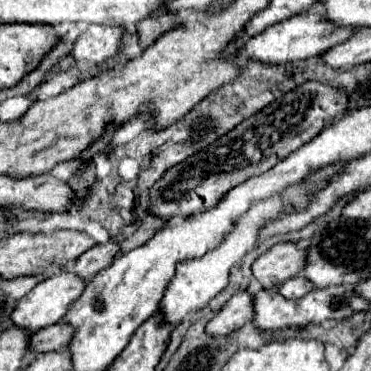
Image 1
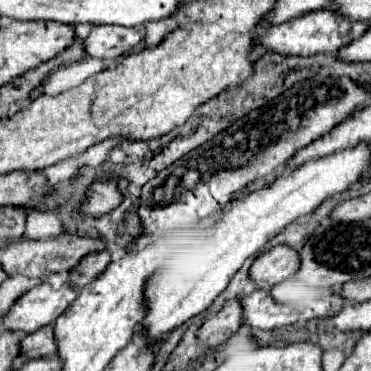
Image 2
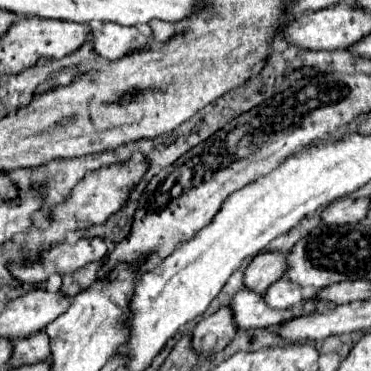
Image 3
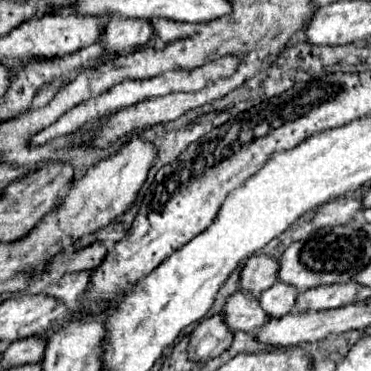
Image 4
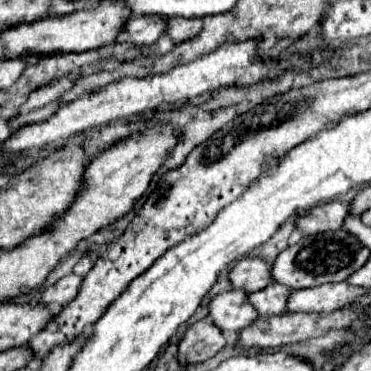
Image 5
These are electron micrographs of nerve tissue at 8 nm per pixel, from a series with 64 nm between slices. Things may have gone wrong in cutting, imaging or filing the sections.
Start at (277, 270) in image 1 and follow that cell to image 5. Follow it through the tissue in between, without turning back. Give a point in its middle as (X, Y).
(253, 274)

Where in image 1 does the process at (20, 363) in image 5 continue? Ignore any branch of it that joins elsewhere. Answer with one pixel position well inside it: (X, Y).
(50, 339)

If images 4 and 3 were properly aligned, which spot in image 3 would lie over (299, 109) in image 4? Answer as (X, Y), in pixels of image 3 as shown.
(297, 110)

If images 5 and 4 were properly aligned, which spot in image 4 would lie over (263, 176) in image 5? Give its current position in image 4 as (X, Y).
(264, 174)

